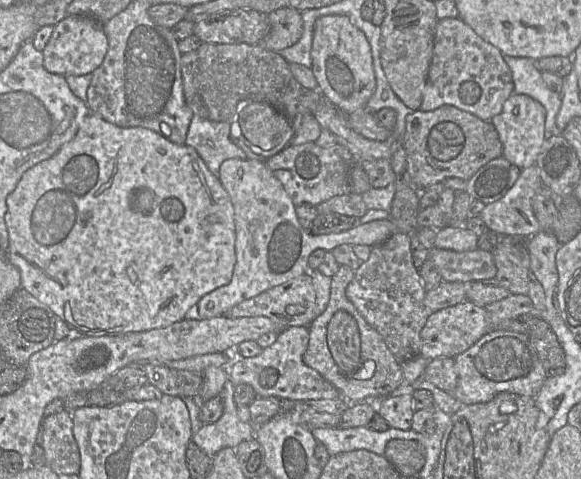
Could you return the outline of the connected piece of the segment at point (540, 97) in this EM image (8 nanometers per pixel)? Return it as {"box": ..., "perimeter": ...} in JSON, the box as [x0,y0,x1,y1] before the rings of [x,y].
{"box":[503,55,561,138],"perimeter":[[[503,55],[509,66],[514,83],[514,93],[529,95],[540,102],[546,110],[546,138],[561,135],[555,132],[556,119],[561,108],[561,94],[549,89],[543,81],[537,62],[527,57]]]}

